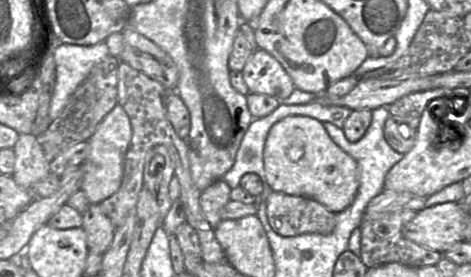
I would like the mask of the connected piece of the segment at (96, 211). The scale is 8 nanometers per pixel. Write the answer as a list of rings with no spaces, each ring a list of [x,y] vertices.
[[[90,204],[83,213],[82,228],[86,233],[88,250],[103,255],[113,241],[116,227],[109,217],[102,212],[99,204]]]

